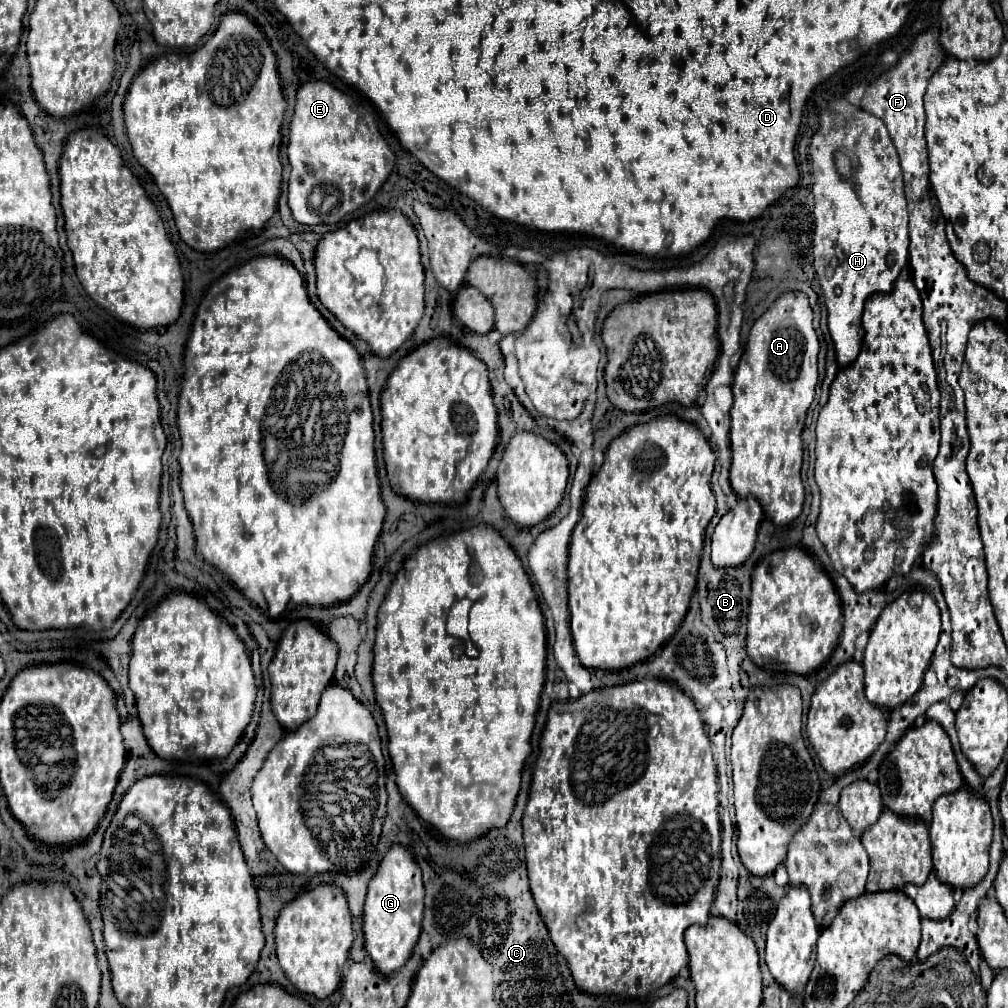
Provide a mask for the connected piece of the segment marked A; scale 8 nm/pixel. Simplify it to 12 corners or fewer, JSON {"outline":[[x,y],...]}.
{"outline":[[801,291],[753,323],[733,379],[731,487],[799,517],[819,339]]}

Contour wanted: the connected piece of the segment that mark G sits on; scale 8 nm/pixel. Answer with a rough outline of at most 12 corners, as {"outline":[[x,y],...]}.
{"outline":[[393,843],[367,885],[365,949],[405,965],[423,919],[421,869]]}

